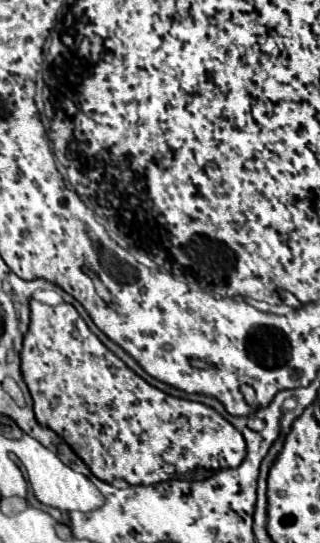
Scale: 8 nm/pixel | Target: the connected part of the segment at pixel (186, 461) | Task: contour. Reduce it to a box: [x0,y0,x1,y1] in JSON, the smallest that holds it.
[21,299,247,485]

